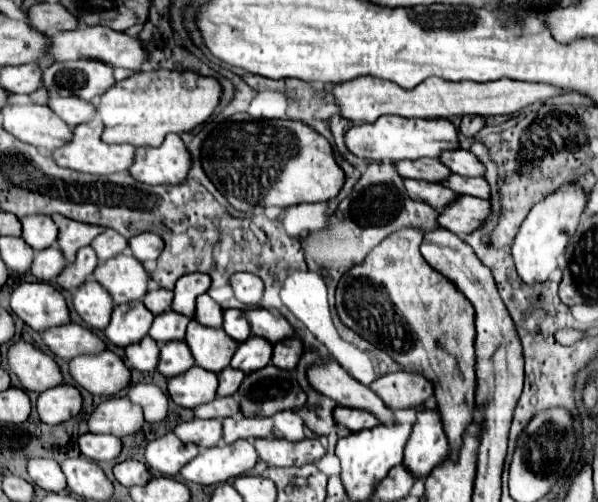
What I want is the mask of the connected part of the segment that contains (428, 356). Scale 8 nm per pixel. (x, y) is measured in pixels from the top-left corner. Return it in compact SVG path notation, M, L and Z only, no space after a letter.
M403 228L383 238L361 264L341 276L335 306L345 326L387 352L403 368L419 370L433 382L437 408L455 456L461 434L475 414L475 310L449 278L425 262L419 252L421 242L423 232L417 228Z

